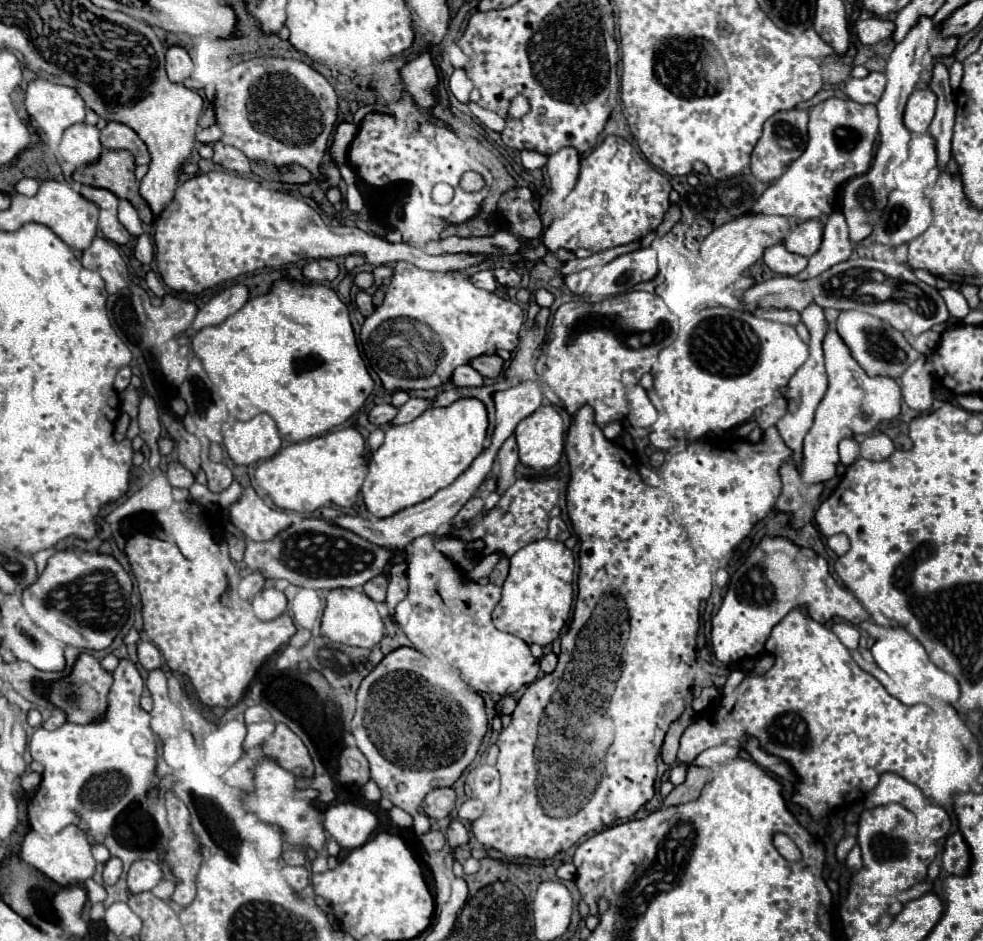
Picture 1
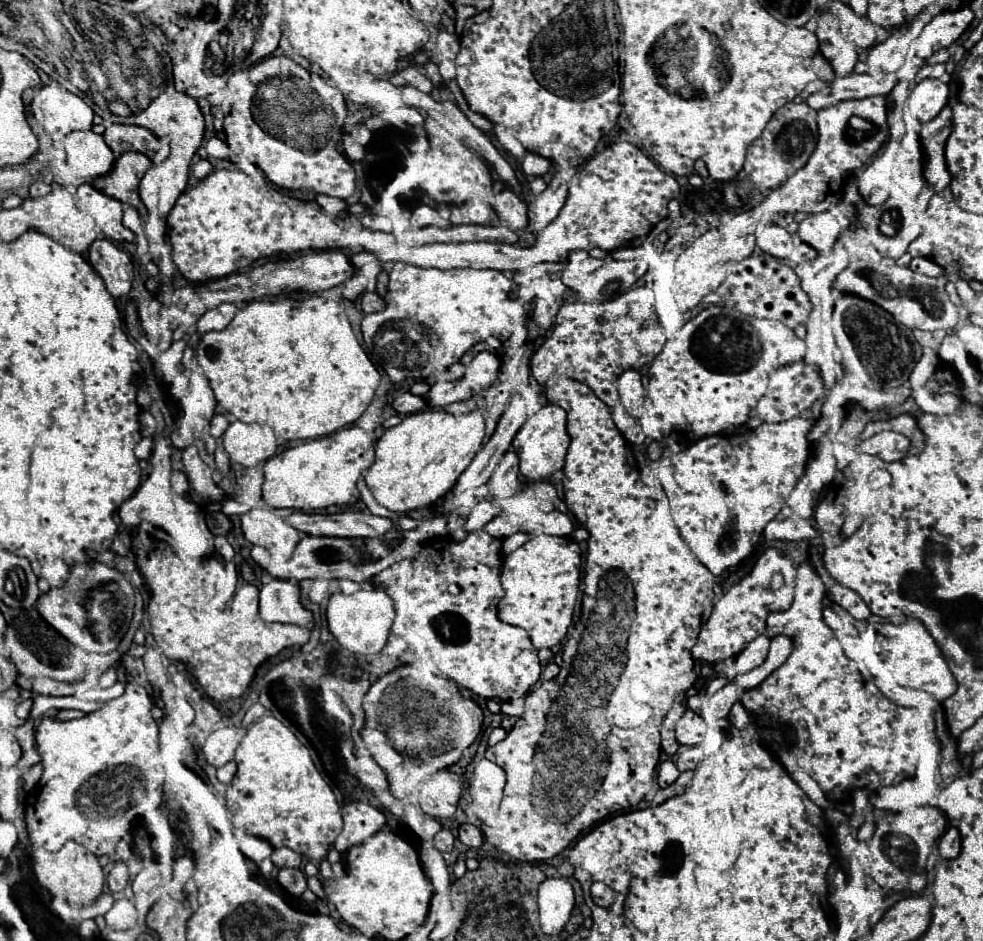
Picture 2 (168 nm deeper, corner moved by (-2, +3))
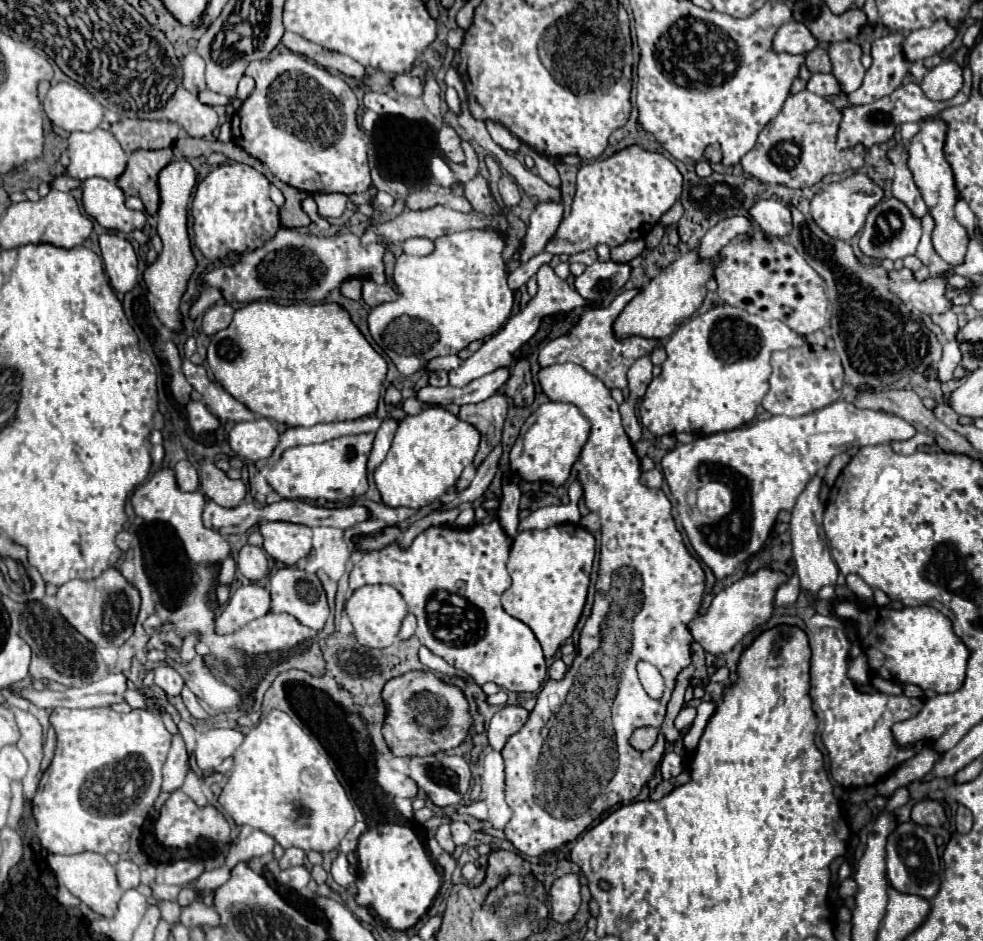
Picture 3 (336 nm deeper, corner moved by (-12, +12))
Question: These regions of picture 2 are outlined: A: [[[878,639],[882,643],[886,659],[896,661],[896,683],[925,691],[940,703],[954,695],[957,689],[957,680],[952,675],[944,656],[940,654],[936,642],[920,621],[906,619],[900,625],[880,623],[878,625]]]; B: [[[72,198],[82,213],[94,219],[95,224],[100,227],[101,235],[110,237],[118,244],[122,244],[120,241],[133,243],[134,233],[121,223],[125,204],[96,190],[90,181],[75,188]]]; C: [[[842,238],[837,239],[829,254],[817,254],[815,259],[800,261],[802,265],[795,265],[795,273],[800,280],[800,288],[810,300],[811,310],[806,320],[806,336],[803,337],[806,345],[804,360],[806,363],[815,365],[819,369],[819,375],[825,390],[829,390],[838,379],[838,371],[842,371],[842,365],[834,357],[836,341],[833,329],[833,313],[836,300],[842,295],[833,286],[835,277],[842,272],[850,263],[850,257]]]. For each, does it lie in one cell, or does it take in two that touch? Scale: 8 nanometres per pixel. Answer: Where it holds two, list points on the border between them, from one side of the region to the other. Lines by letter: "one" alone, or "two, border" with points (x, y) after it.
A: one
B: one
C: one

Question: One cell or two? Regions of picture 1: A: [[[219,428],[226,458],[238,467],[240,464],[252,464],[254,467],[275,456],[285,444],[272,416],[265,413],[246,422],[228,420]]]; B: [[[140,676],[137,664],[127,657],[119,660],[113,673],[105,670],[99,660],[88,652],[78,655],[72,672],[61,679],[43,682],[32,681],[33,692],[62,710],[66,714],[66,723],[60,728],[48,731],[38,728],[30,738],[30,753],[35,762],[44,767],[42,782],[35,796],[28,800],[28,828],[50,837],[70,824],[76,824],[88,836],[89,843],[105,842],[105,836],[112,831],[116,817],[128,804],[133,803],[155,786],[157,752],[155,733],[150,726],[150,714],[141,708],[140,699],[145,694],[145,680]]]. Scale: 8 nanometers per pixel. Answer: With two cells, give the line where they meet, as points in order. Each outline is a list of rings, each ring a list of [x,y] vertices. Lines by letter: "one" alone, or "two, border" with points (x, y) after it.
A: one
B: two, border (113, 673), (112, 682), (107, 694), (107, 707), (100, 719), (85, 724), (67, 721)

